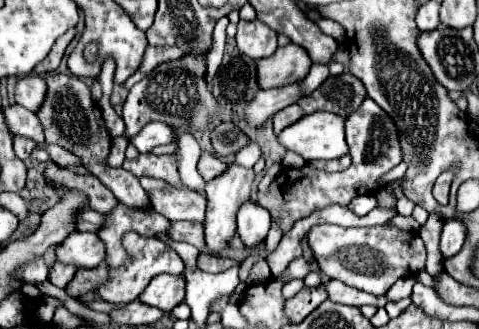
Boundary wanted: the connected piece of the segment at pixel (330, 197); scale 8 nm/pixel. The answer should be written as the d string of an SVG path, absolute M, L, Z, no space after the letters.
M369 97L361 103L359 111L347 117L345 139L351 155L349 169L341 173L325 173L309 165L301 169L283 169L277 175L277 179L271 183L271 191L267 195L259 193L259 199L257 199L259 205L265 207L273 217L279 217L283 233L287 233L287 227L291 227L291 223L311 215L317 209L323 209L335 203L349 205L349 201L361 193L375 193L379 189L377 179L401 163L397 127L391 121L391 117Z

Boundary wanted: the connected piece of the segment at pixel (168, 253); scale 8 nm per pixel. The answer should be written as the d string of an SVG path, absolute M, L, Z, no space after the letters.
M129 231L123 235L121 239L123 243L123 249L127 253L127 261L119 267L109 267L107 265L107 271L109 271L109 277L107 281L97 289L97 295L103 299L103 301L109 301L109 303L127 303L127 301L135 301L139 297L139 293L143 293L143 289L147 287L147 283L155 277L155 275L161 275L161 273L173 273L173 275L181 275L183 273L183 261L181 257L169 247L165 245L163 241L159 241L157 237L143 237L135 231Z

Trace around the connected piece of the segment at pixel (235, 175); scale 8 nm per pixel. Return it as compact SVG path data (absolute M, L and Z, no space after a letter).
M227 163L227 171L223 171L219 177L211 179L205 185L205 193L207 193L207 219L205 219L205 243L213 253L221 253L229 239L235 233L235 211L237 207L241 207L243 201L249 199L249 191L251 185L255 181L255 171L253 169L245 169L237 163Z

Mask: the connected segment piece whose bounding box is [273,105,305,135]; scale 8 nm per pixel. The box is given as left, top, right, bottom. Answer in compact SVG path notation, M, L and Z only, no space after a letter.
M289 105L285 109L281 109L275 117L273 117L273 129L275 129L275 135L281 133L285 127L293 125L295 121L299 121L303 117L303 109L299 105Z

